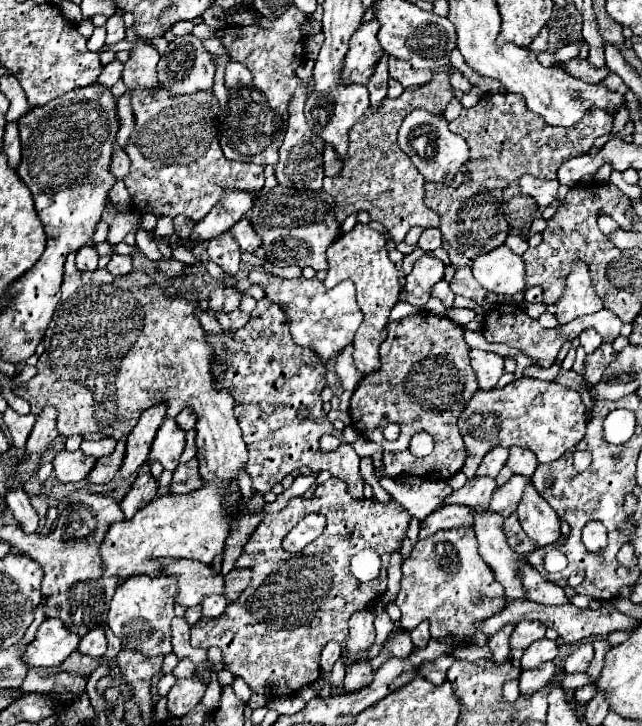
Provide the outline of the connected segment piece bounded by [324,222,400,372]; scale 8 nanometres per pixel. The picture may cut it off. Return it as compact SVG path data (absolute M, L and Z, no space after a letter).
M356 224L352 232L342 234L328 250L328 276L324 280L326 288L334 288L342 280L352 280L356 286L356 298L358 306L364 314L364 320L356 332L354 338L354 362L360 372L376 372L380 368L380 342L386 338L388 328L388 316L394 304L398 302L400 294L400 282L398 282L398 270L388 258L386 240L380 232L372 230L366 224Z

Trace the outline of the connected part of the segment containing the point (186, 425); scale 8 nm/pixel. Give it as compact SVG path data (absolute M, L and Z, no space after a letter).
M184 408L176 418L174 418L176 422L178 422L178 426L184 430L184 432L188 432L188 430L192 430L194 426L196 426L196 422L198 422L198 416L190 410L190 408Z

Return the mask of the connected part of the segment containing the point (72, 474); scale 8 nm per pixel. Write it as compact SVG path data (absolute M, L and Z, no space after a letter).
M62 450L54 458L54 472L56 472L56 478L64 484L66 482L80 482L90 474L94 464L96 464L96 458L82 454L82 450L78 450L78 452Z

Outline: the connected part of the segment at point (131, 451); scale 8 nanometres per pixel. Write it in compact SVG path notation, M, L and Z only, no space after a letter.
M160 402L158 406L152 406L142 412L136 428L128 434L128 448L126 448L126 458L122 464L122 478L128 478L134 470L138 470L144 460L148 460L150 446L154 442L154 434L158 432L158 426L166 418L166 402Z

